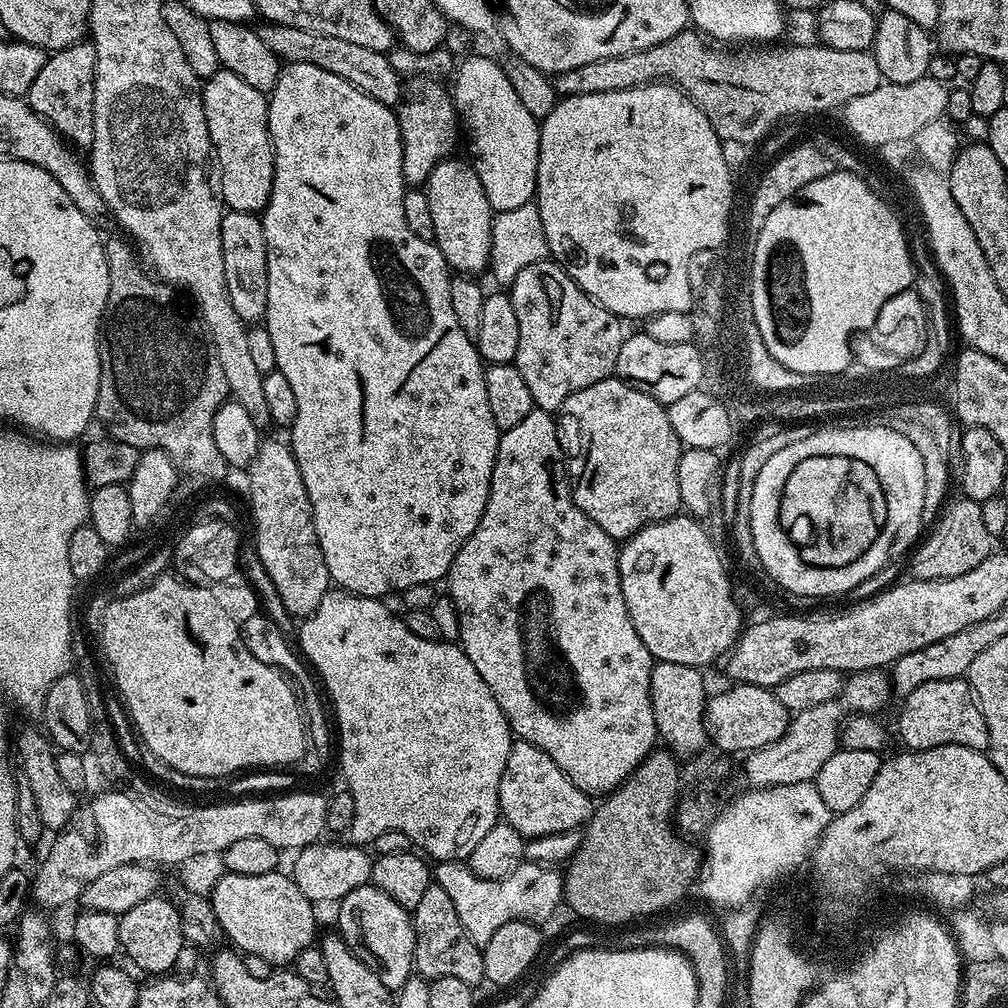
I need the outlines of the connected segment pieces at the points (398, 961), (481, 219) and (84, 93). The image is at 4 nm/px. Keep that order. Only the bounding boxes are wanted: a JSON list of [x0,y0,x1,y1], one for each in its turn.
[[336,882,416,990],[426,158,492,274],[28,42,96,149]]

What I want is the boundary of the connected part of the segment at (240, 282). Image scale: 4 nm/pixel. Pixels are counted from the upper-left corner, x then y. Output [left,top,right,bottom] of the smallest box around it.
[222,211,268,322]

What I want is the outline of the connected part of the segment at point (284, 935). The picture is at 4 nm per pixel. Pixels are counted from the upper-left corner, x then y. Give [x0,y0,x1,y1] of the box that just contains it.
[210,870,317,966]

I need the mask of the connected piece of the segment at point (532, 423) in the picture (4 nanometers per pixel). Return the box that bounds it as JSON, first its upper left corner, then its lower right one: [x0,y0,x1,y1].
[446,407,658,798]

